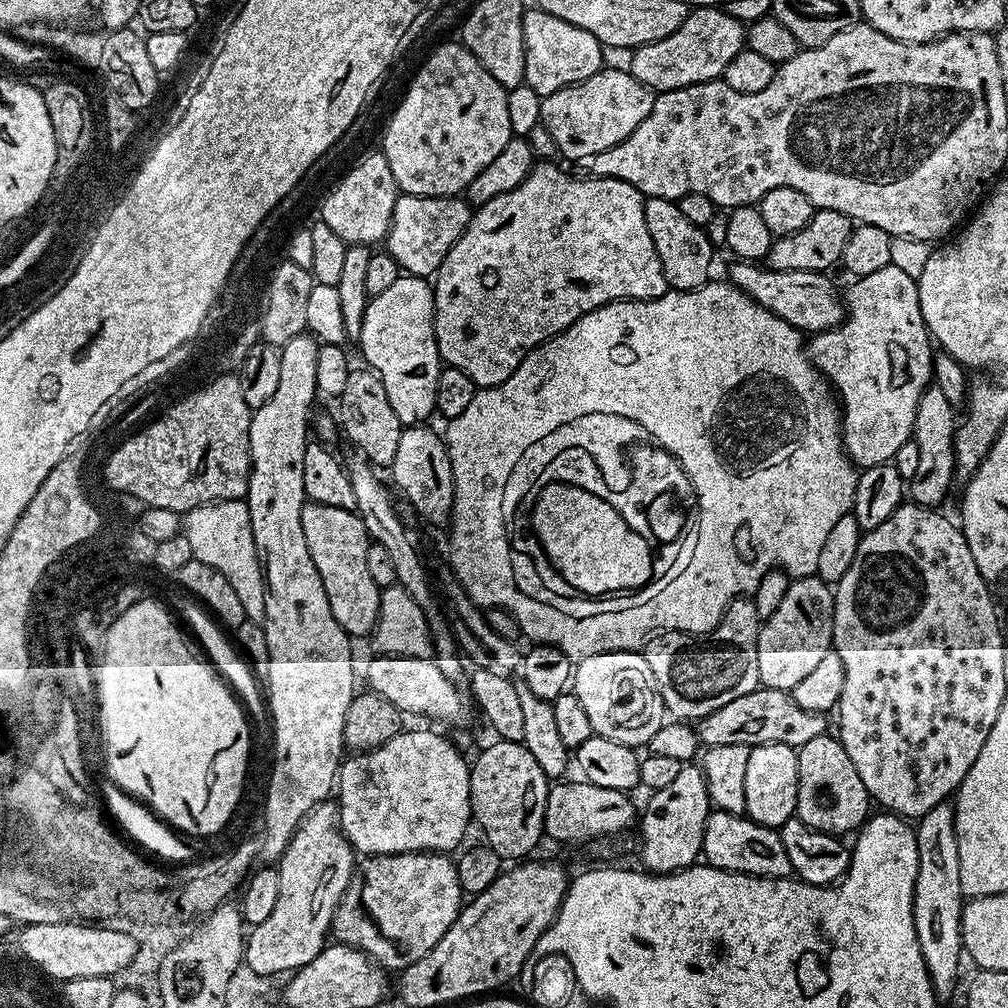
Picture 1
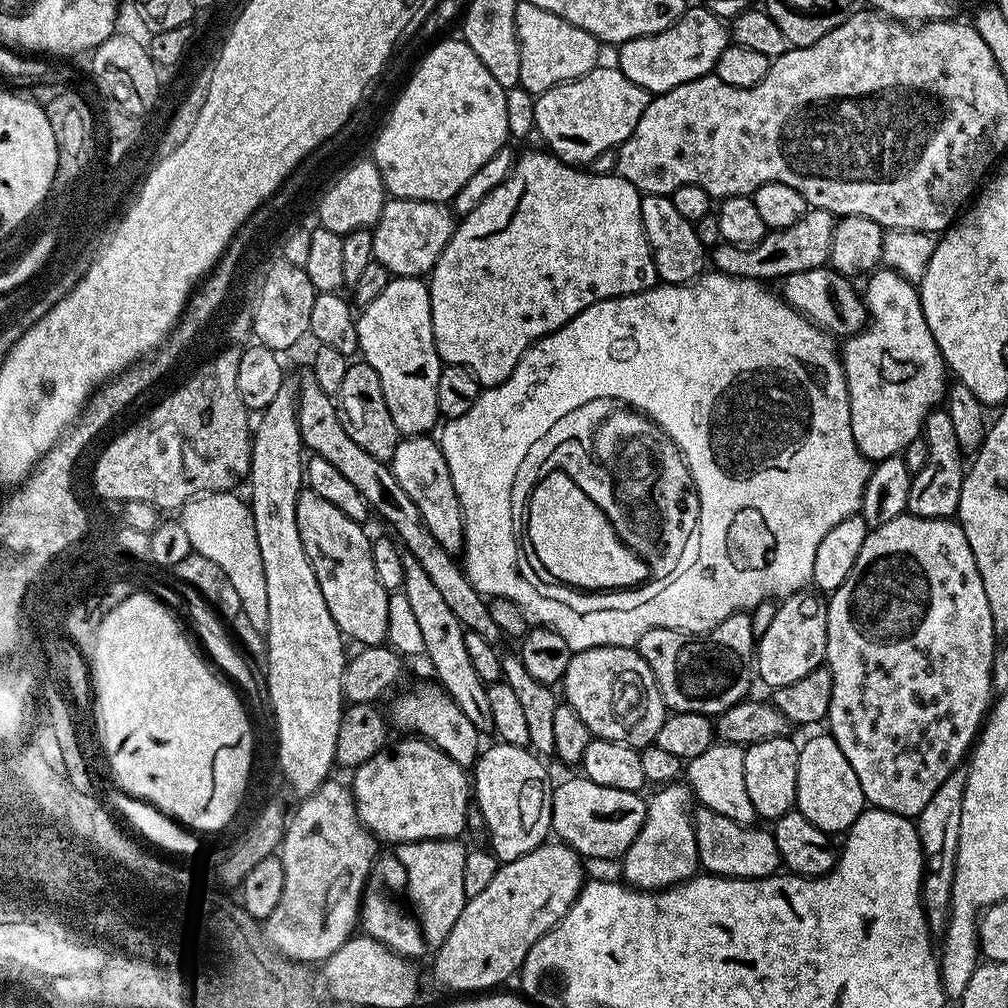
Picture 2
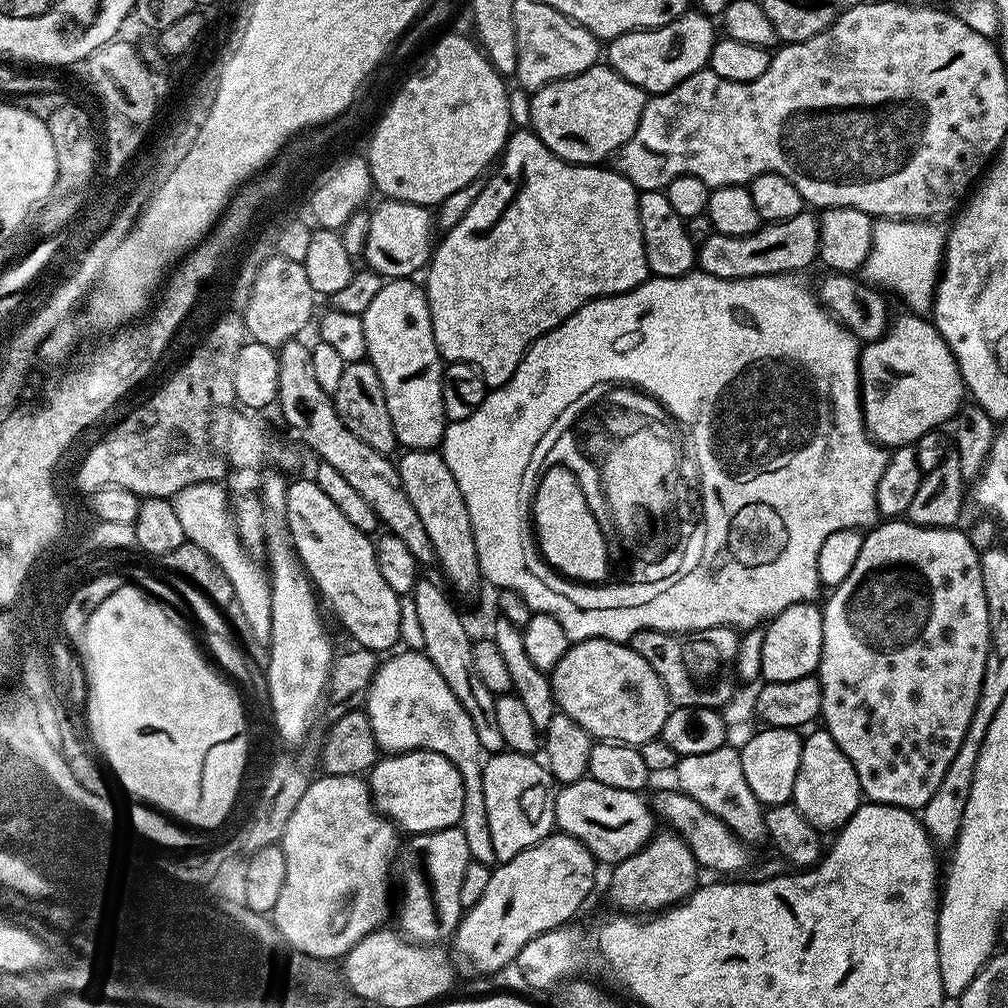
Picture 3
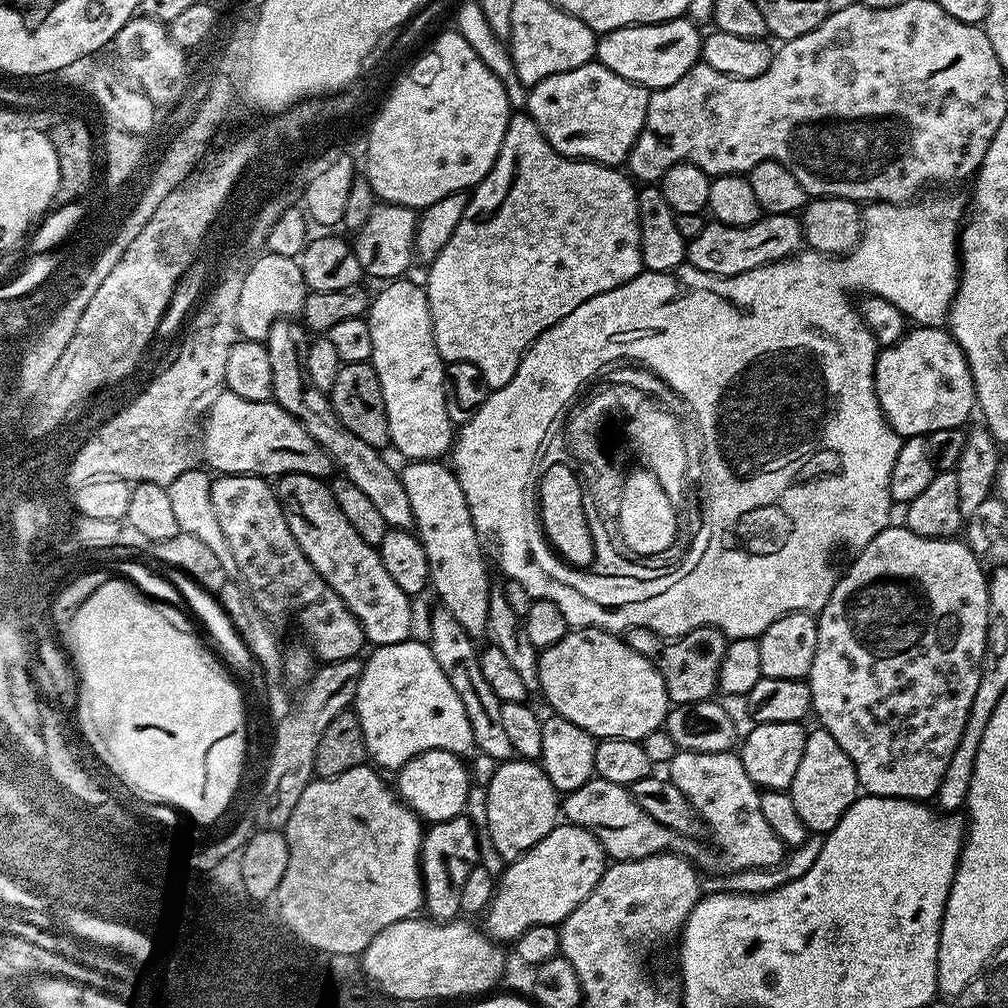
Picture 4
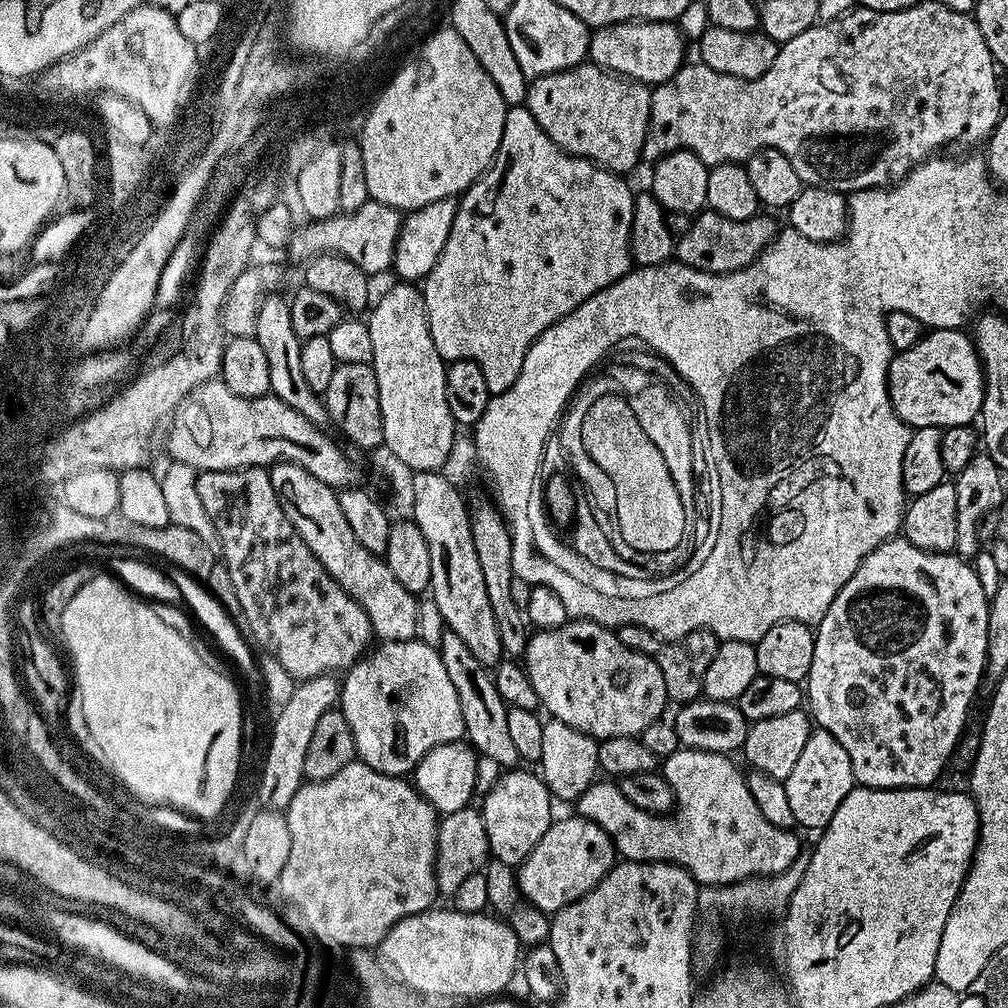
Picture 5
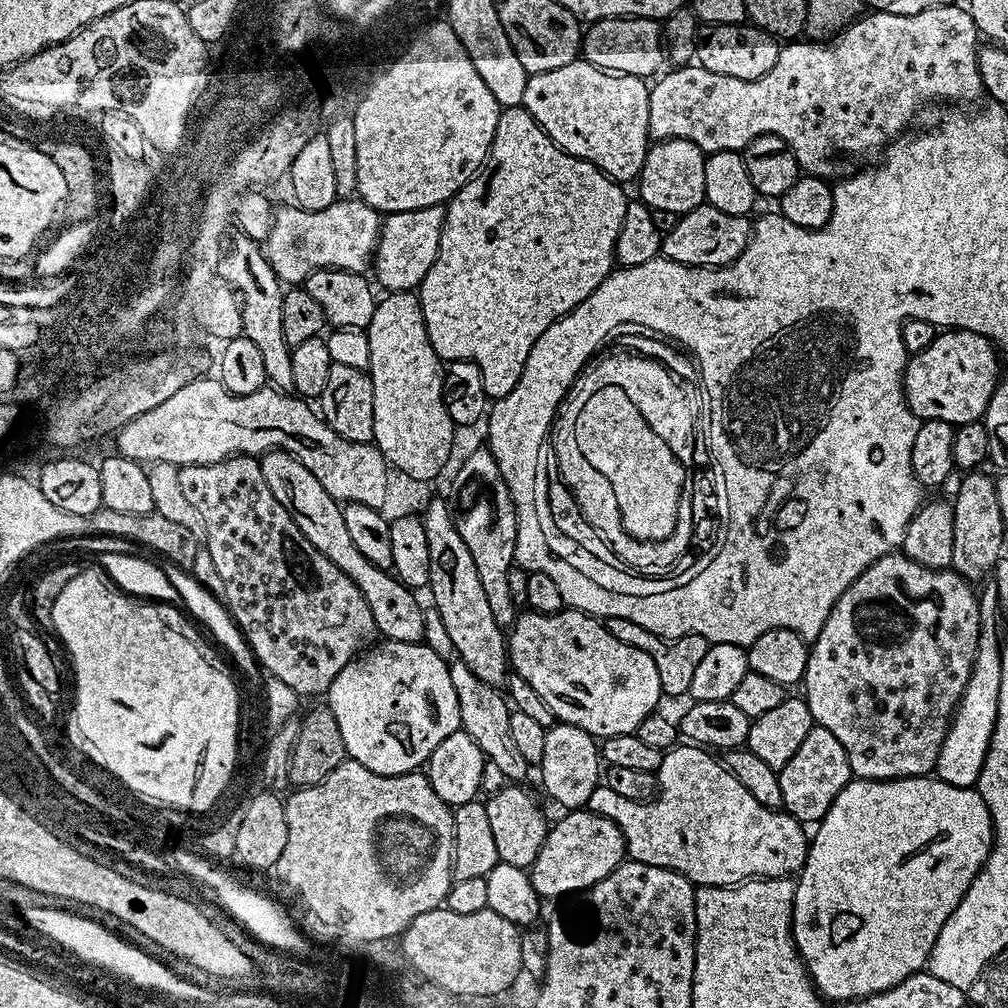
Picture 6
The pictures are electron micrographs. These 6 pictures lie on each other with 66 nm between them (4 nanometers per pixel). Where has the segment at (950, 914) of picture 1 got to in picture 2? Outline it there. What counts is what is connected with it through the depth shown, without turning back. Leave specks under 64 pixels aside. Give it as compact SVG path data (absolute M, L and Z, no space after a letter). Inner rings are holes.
M963 767L954 769L950 778L938 786L934 798L922 806L914 823L924 855L924 880L920 884L920 899L928 926L933 933L940 934L948 927L948 915L952 911L952 891L954 890L954 870L958 854L958 834L962 830L962 802L966 799L967 771Z

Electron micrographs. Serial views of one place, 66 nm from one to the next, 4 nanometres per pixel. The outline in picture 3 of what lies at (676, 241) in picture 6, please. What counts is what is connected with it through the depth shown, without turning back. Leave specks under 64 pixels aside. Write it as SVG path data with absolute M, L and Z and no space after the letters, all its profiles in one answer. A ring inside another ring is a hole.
M805 210L794 218L785 220L773 220L761 223L754 234L745 236L727 236L721 232L714 232L712 236L698 245L699 271L710 274L714 280L745 280L755 276L773 276L779 272L803 273L803 268L808 268L817 263L820 254L820 222L817 213Z

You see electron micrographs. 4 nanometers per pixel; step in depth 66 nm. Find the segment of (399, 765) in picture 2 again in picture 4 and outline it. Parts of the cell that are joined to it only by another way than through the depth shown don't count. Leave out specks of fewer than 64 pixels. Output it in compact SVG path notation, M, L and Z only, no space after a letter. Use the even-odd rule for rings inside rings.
M430 750L406 762L395 773L394 791L424 822L439 822L461 815L468 804L468 768L461 757L446 750Z

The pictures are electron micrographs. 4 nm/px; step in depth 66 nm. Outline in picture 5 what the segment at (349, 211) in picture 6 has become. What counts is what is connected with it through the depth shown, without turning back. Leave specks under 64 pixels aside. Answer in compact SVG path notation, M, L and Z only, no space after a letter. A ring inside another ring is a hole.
M370 198L362 206L362 210L354 210L351 214L337 214L297 227L286 252L299 262L307 262L314 256L321 256L323 252L337 252L340 256L350 258L350 262L354 262L354 266L361 268L370 278L376 278L379 272L392 268L401 223L402 216L397 209Z

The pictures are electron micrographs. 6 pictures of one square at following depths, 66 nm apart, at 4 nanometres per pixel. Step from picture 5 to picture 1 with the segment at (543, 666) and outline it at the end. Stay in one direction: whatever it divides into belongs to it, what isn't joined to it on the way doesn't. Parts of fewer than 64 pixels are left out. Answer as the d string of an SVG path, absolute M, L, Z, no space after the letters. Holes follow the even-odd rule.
M639 651L603 652L592 654L590 658L579 661L572 674L570 691L586 709L586 715L590 718L590 726L595 735L610 738L614 742L622 742L631 748L639 749L647 745L648 740L654 738L654 734L658 734L658 730L666 723L666 709L662 702L662 694L658 690L658 682L654 682L648 657Z

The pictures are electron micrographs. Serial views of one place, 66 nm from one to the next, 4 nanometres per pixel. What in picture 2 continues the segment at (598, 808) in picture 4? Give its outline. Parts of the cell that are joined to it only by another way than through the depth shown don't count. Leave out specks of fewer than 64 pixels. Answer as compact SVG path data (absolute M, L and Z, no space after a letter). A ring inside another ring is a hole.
M583 774L561 784L559 781L552 790L552 832L555 839L589 861L623 857L644 825L648 806L645 797L642 797L640 792L598 786L598 782L590 782Z

